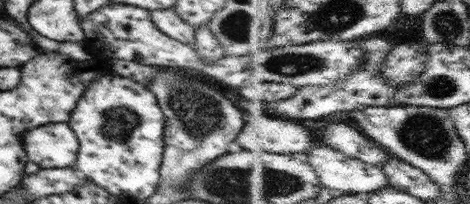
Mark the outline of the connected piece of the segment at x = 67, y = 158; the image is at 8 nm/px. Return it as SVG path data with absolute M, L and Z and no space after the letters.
M67 124L33 128L23 136L23 142L29 160L49 169L73 166L80 145Z

